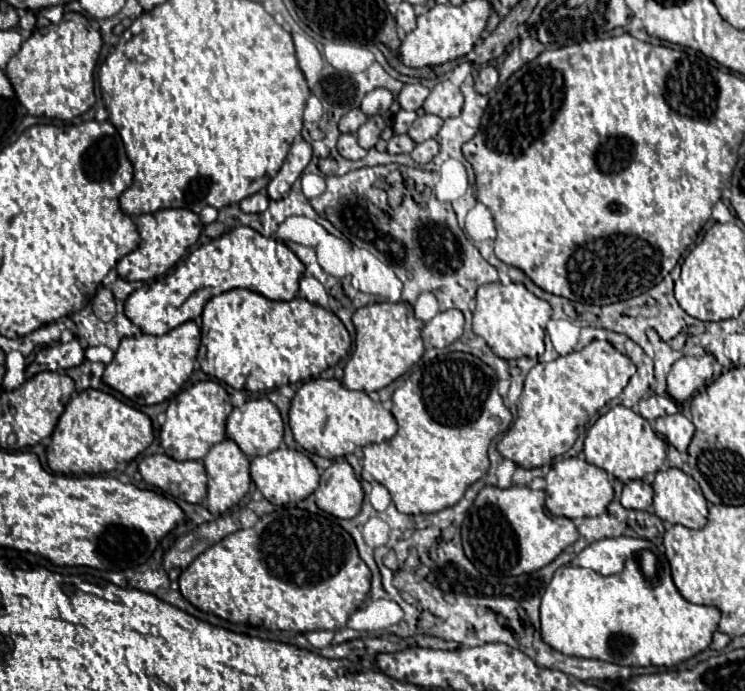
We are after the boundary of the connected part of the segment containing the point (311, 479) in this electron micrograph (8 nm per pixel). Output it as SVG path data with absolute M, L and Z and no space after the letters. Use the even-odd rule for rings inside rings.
M276 449L264 457L256 457L250 463L250 475L252 481L256 483L258 491L272 503L272 505L288 505L288 503L298 503L306 499L308 495L314 493L318 487L318 471L314 463L300 451L296 449Z

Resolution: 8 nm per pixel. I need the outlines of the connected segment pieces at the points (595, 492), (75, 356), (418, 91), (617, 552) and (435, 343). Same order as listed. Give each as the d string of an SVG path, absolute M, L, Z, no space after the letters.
M578 457L560 459L552 465L552 469L546 475L546 483L548 483L546 509L556 517L568 517L568 519L602 515L614 495L609 480L610 477L606 475L604 469L598 469L584 459L578 459Z
M72 339L70 343L58 343L54 347L50 347L52 357L56 359L56 363L60 365L60 369L72 369L78 367L84 361L84 347L80 343L80 339Z
M420 83L418 85L404 85L398 95L398 103L406 111L418 111L422 107L424 99L428 97L428 93L430 93L430 89Z
M614 537L594 541L554 573L542 597L540 621L542 639L564 655L602 659L630 667L674 667L710 645L720 611L716 607L694 605L678 593L670 577L668 559L654 543L640 537Z
M450 309L438 313L432 321L428 321L422 329L424 343L432 347L448 347L450 343L458 341L464 327L464 315L458 309Z

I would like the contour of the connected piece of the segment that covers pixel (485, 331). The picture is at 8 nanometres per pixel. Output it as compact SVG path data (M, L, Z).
M488 283L482 285L476 293L476 311L472 329L476 335L484 337L488 347L500 359L520 359L530 357L538 359L544 353L544 327L550 321L552 307L526 291L524 285L512 283Z

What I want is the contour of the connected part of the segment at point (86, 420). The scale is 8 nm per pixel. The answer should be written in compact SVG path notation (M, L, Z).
M86 389L70 399L46 447L46 461L54 473L104 473L118 463L132 461L152 443L152 421L142 411L104 391Z

